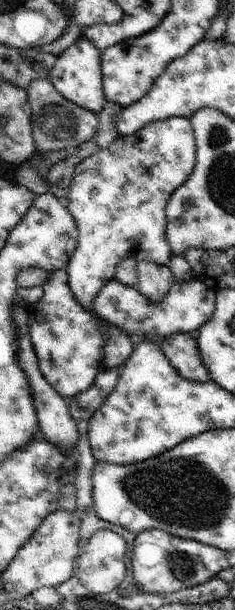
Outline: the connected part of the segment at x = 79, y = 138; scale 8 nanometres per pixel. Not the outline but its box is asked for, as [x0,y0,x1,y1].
[27,78,99,154]

